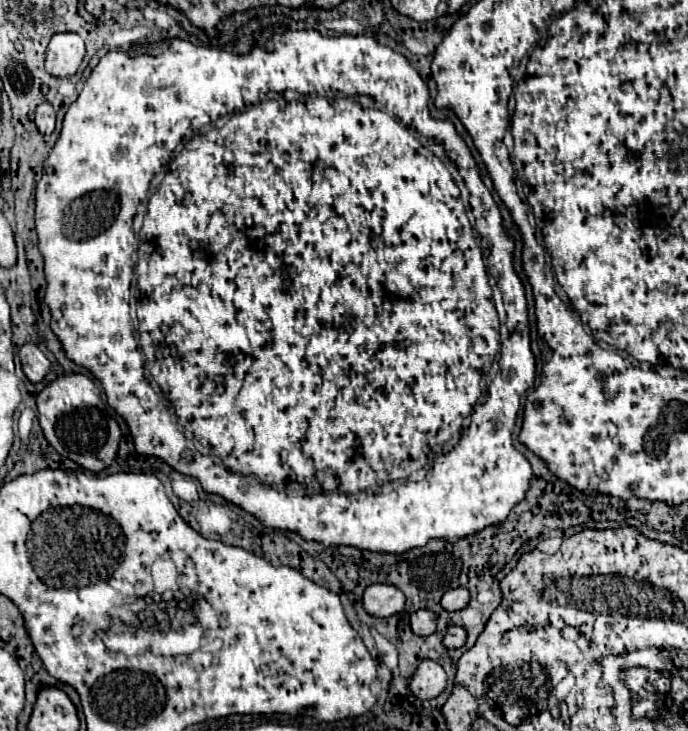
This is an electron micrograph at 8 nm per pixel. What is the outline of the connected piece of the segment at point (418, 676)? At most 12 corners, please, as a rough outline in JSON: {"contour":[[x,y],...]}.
{"contour":[[422,661],[410,679],[418,699],[434,699],[448,675],[436,661]]}

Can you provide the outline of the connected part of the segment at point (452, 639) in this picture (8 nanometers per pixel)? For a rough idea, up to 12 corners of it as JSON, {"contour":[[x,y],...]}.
{"contour":[[452,625],[446,631],[444,645],[448,649],[466,643],[466,629]]}

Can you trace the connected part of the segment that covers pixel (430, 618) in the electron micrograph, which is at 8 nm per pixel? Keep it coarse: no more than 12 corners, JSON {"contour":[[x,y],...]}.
{"contour":[[418,609],[410,615],[416,635],[436,631],[436,615],[430,609]]}

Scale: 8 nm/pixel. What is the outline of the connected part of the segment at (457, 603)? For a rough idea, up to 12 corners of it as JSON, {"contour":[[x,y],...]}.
{"contour":[[466,587],[450,589],[442,597],[446,611],[460,611],[470,603]]}

